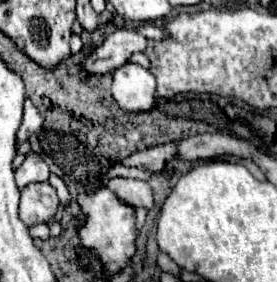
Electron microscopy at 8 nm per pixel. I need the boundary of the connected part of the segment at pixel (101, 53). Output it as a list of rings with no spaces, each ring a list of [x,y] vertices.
[[[120,28],[106,36],[102,46],[96,46],[92,54],[82,62],[88,72],[104,74],[120,68],[120,64],[126,64],[128,58],[136,52],[144,52],[148,46],[148,38],[134,30]]]

